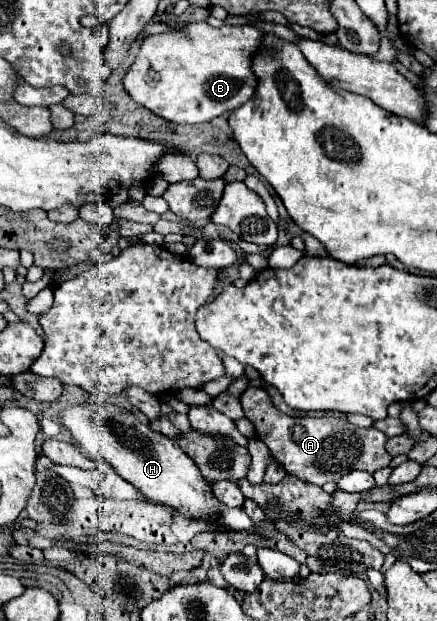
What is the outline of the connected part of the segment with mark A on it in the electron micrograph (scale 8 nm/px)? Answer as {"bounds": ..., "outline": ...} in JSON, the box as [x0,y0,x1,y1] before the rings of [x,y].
{"bounds":[240,388,392,486],"outline":[[[246,388],[240,396],[244,416],[254,424],[256,436],[268,446],[270,454],[284,466],[284,470],[306,484],[324,486],[326,482],[338,482],[352,470],[364,470],[374,474],[386,468],[392,456],[386,452],[386,434],[376,428],[354,428],[348,420],[336,416],[324,418],[292,418],[272,406],[270,396],[262,388]]]}

